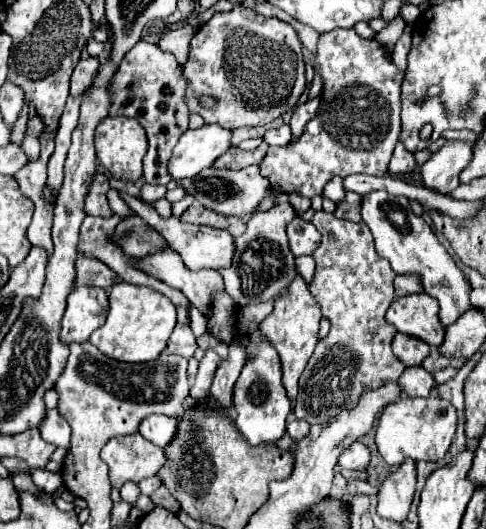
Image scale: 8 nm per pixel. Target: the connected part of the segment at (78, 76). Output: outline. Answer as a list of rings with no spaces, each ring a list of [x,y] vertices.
[[[83,56],[79,60],[79,64],[75,66],[75,70],[71,74],[71,96],[81,94],[91,84],[99,64],[101,64],[99,58],[93,58],[93,56]]]

